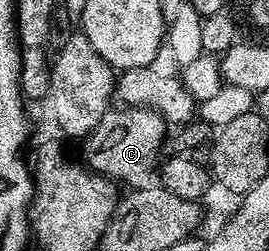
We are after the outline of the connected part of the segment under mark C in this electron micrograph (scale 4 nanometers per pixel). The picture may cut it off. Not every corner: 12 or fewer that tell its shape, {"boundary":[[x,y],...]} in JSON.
{"boundary":[[106,111],[84,165],[129,190],[158,185],[166,121]]}

